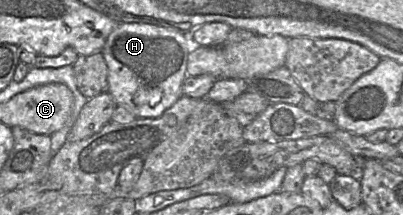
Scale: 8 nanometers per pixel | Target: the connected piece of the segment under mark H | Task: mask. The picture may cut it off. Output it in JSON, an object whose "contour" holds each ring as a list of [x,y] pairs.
{"contour":[[[120,22],[109,34],[102,49],[108,68],[108,91],[117,106],[123,106],[137,118],[157,118],[183,96],[182,84],[187,77],[189,43],[183,33],[141,22]]]}

